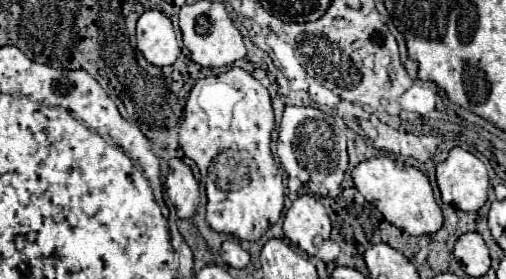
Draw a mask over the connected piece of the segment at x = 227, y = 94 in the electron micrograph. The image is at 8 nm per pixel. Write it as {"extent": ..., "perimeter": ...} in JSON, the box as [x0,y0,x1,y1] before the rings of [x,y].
{"extent":[179,67,285,241],"perimeter":[[[233,67],[221,77],[201,79],[193,85],[179,129],[179,145],[201,169],[201,175],[203,161],[209,161],[205,173],[207,223],[213,231],[235,235],[241,241],[257,241],[273,225],[271,217],[281,217],[285,187],[271,155],[273,129],[269,91],[245,69]]]}

